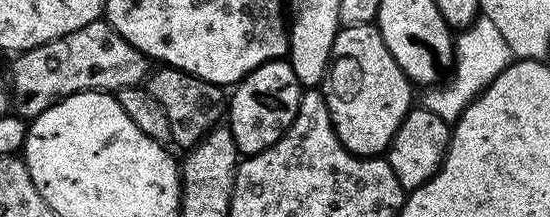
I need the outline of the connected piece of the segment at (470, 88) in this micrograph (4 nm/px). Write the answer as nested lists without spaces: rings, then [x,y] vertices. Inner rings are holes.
[[[478,16],[477,20],[467,29],[462,29],[455,37],[455,60],[452,62],[453,78],[446,85],[438,84],[424,90],[425,101],[423,108],[435,111],[439,119],[450,123],[456,122],[461,112],[470,105],[490,83],[514,60],[513,52],[507,47],[503,35],[499,35],[495,23],[485,16]]]

